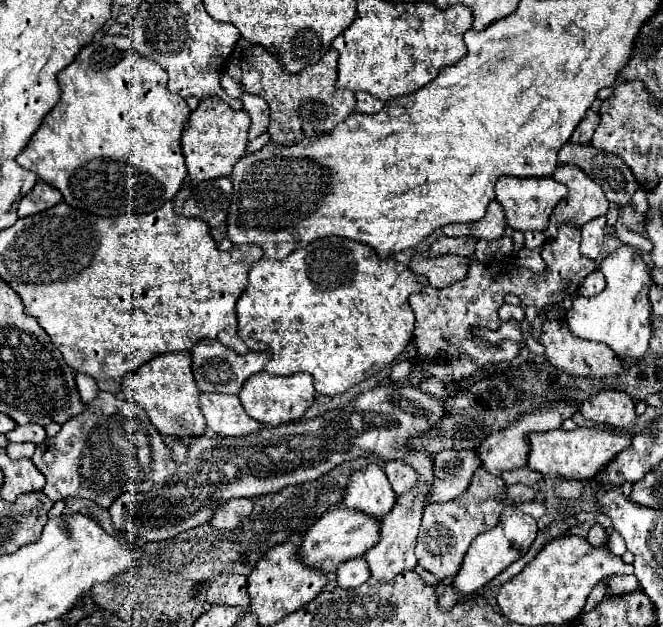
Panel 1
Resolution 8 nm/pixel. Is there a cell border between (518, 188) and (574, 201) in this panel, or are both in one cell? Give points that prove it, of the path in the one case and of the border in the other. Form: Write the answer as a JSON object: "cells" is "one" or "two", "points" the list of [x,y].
{"cells":"two","points":[[549,222],[554,207],[568,194],[568,187],[556,181],[552,176]]}

